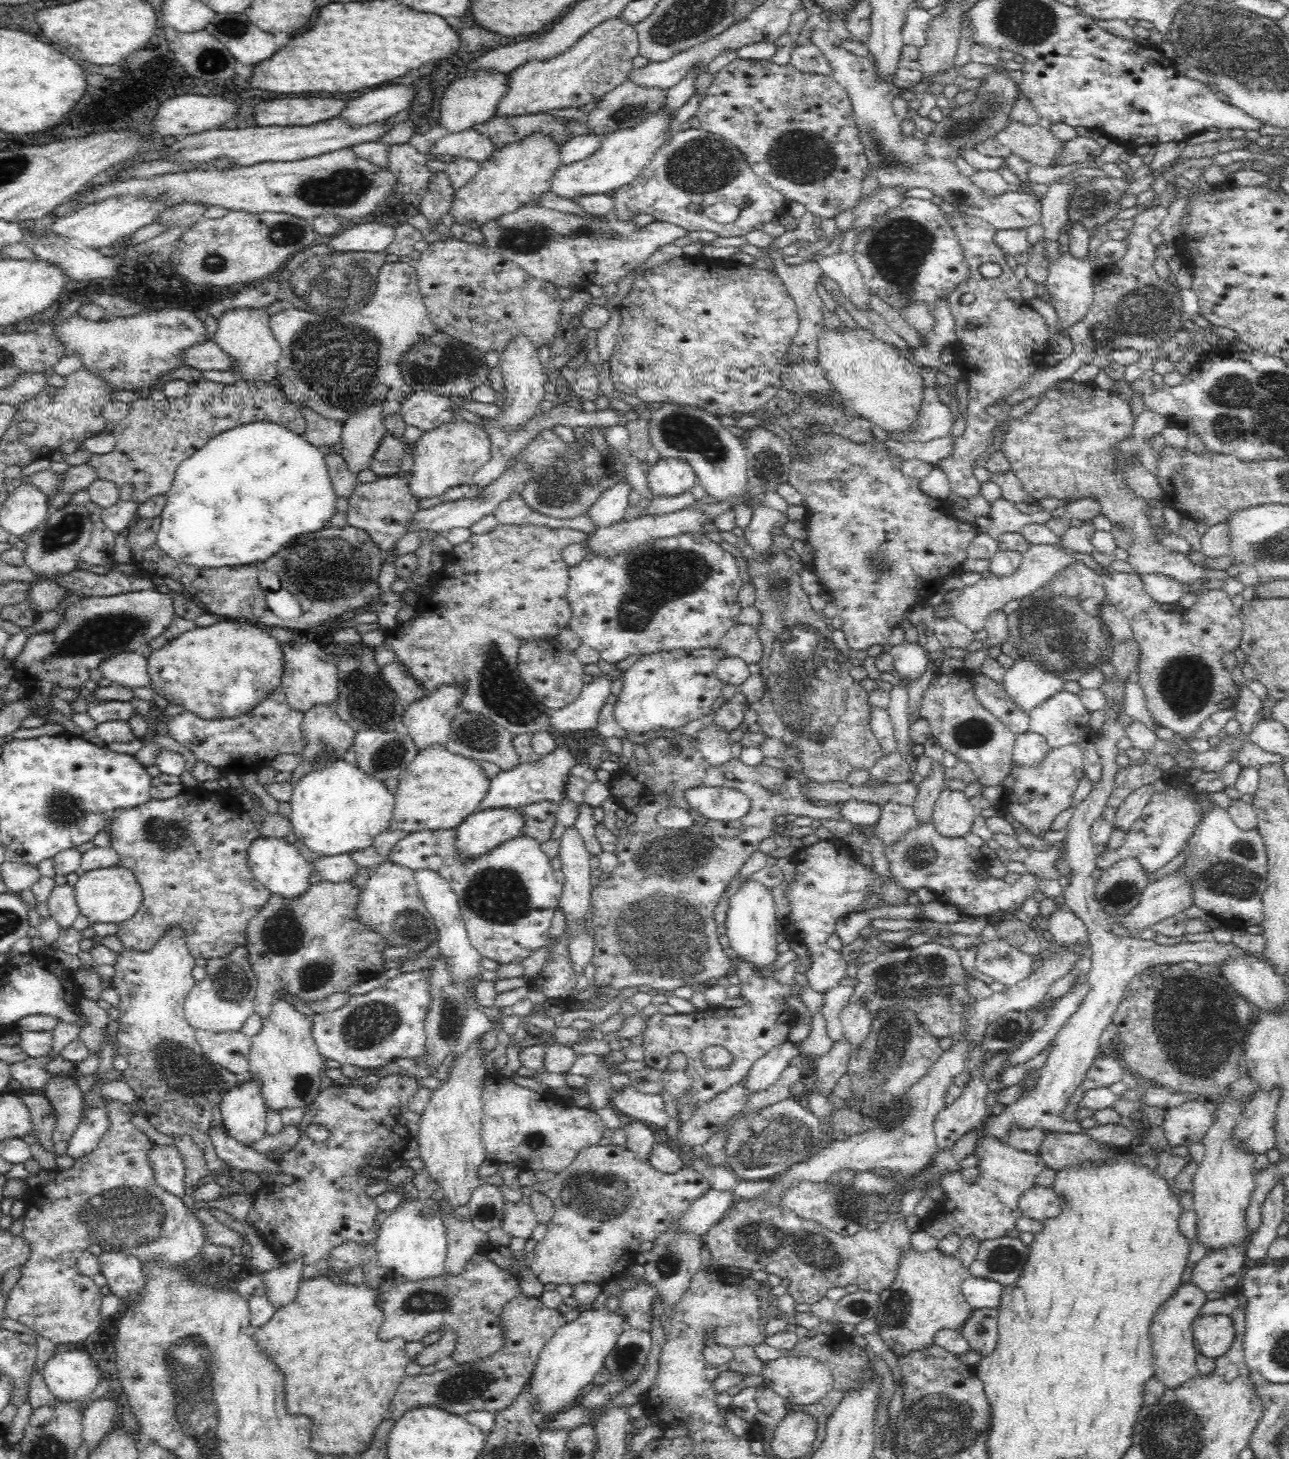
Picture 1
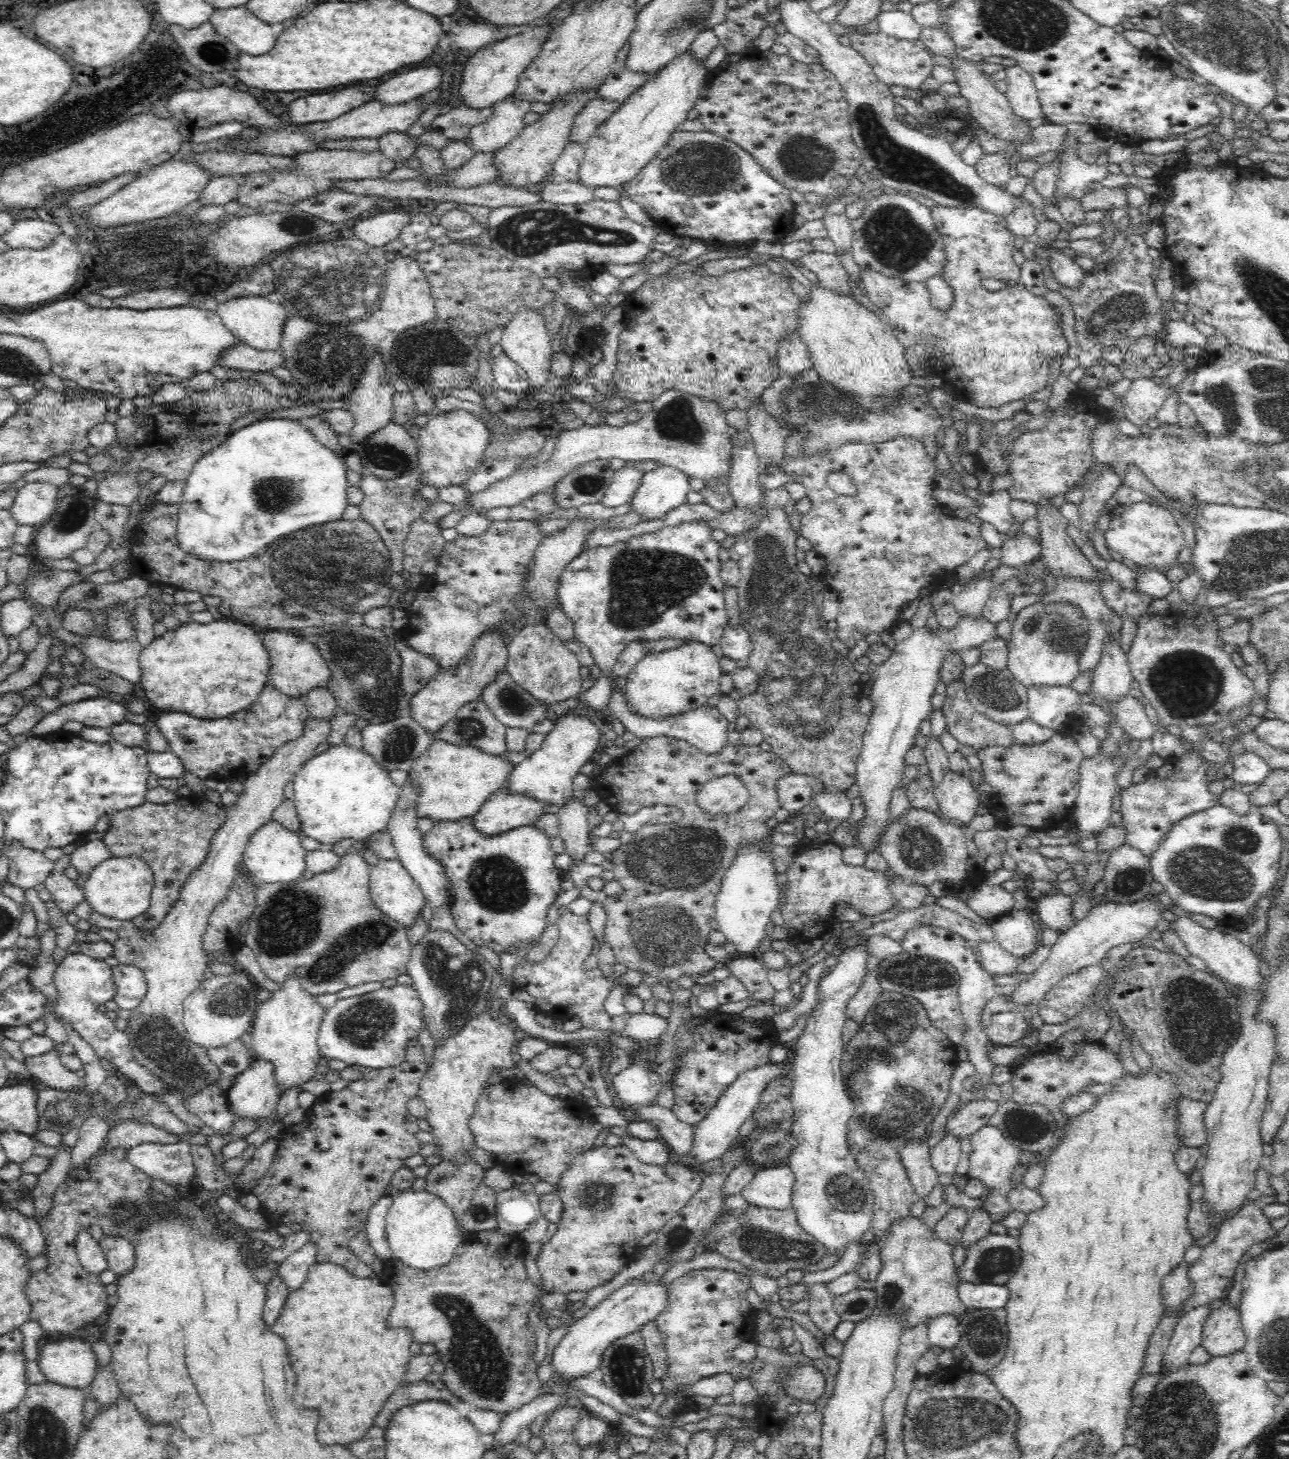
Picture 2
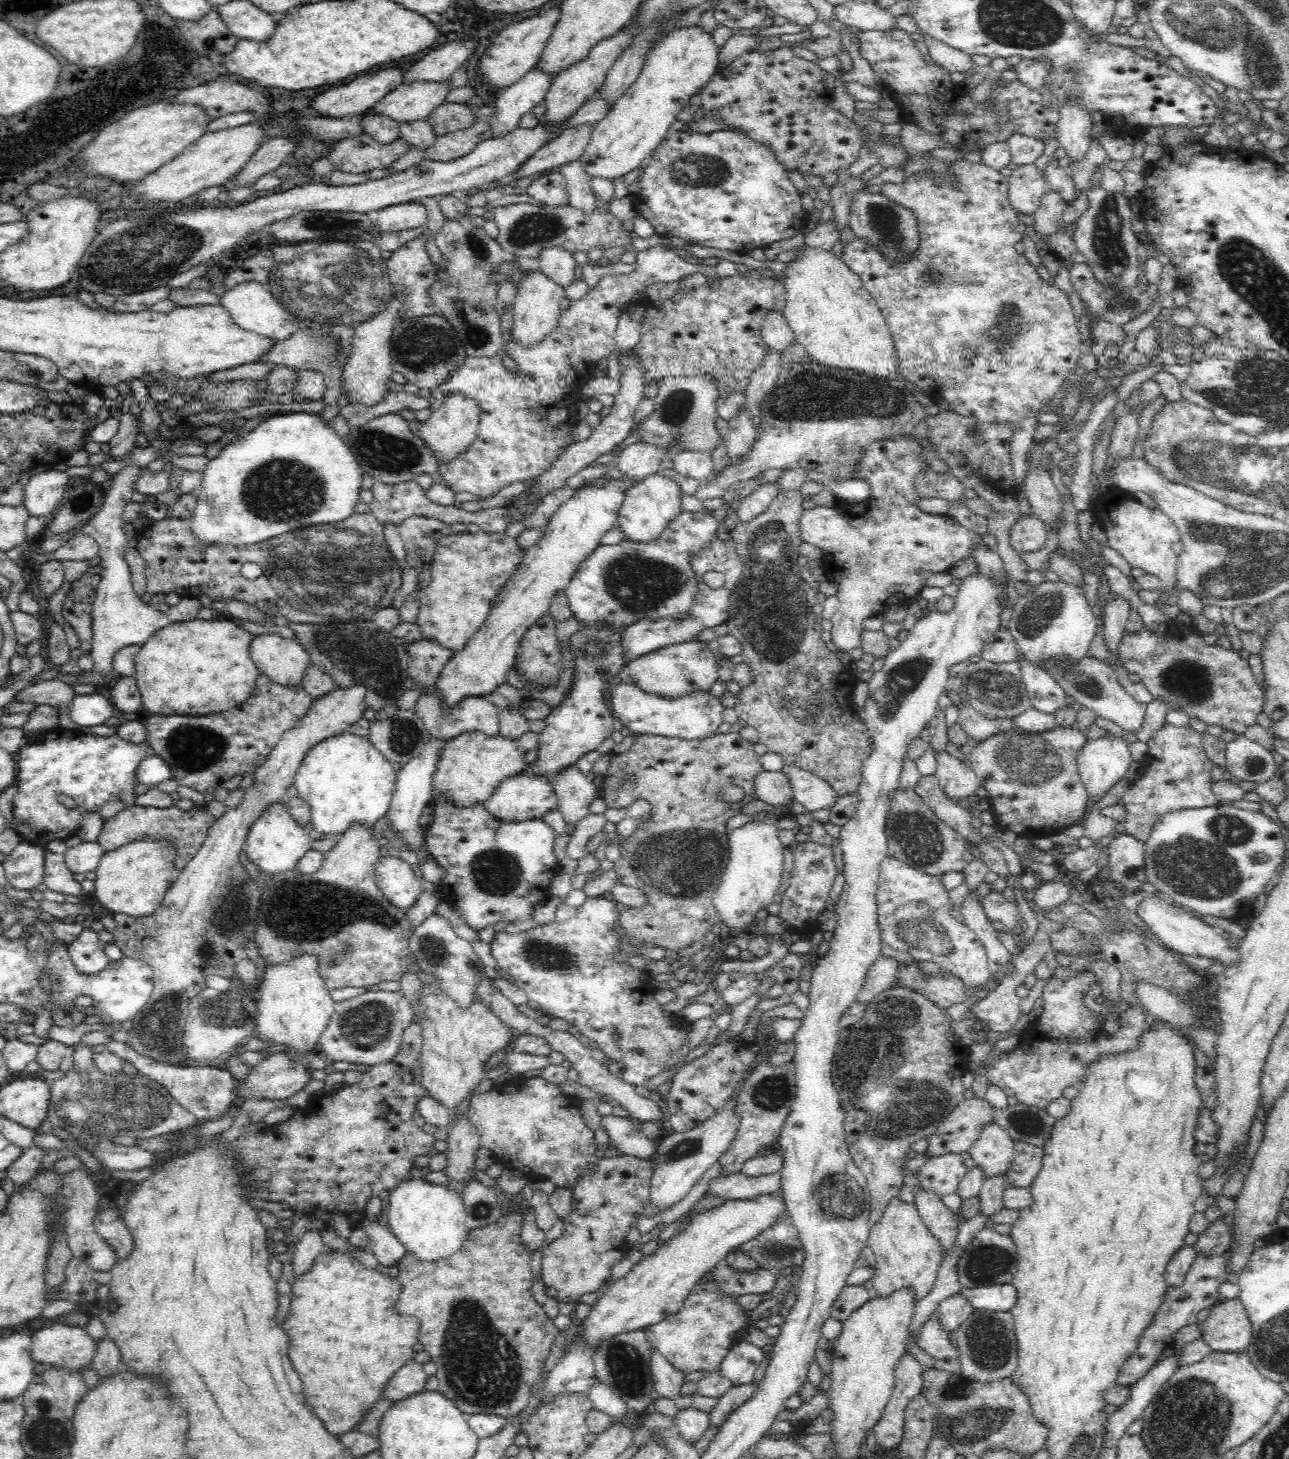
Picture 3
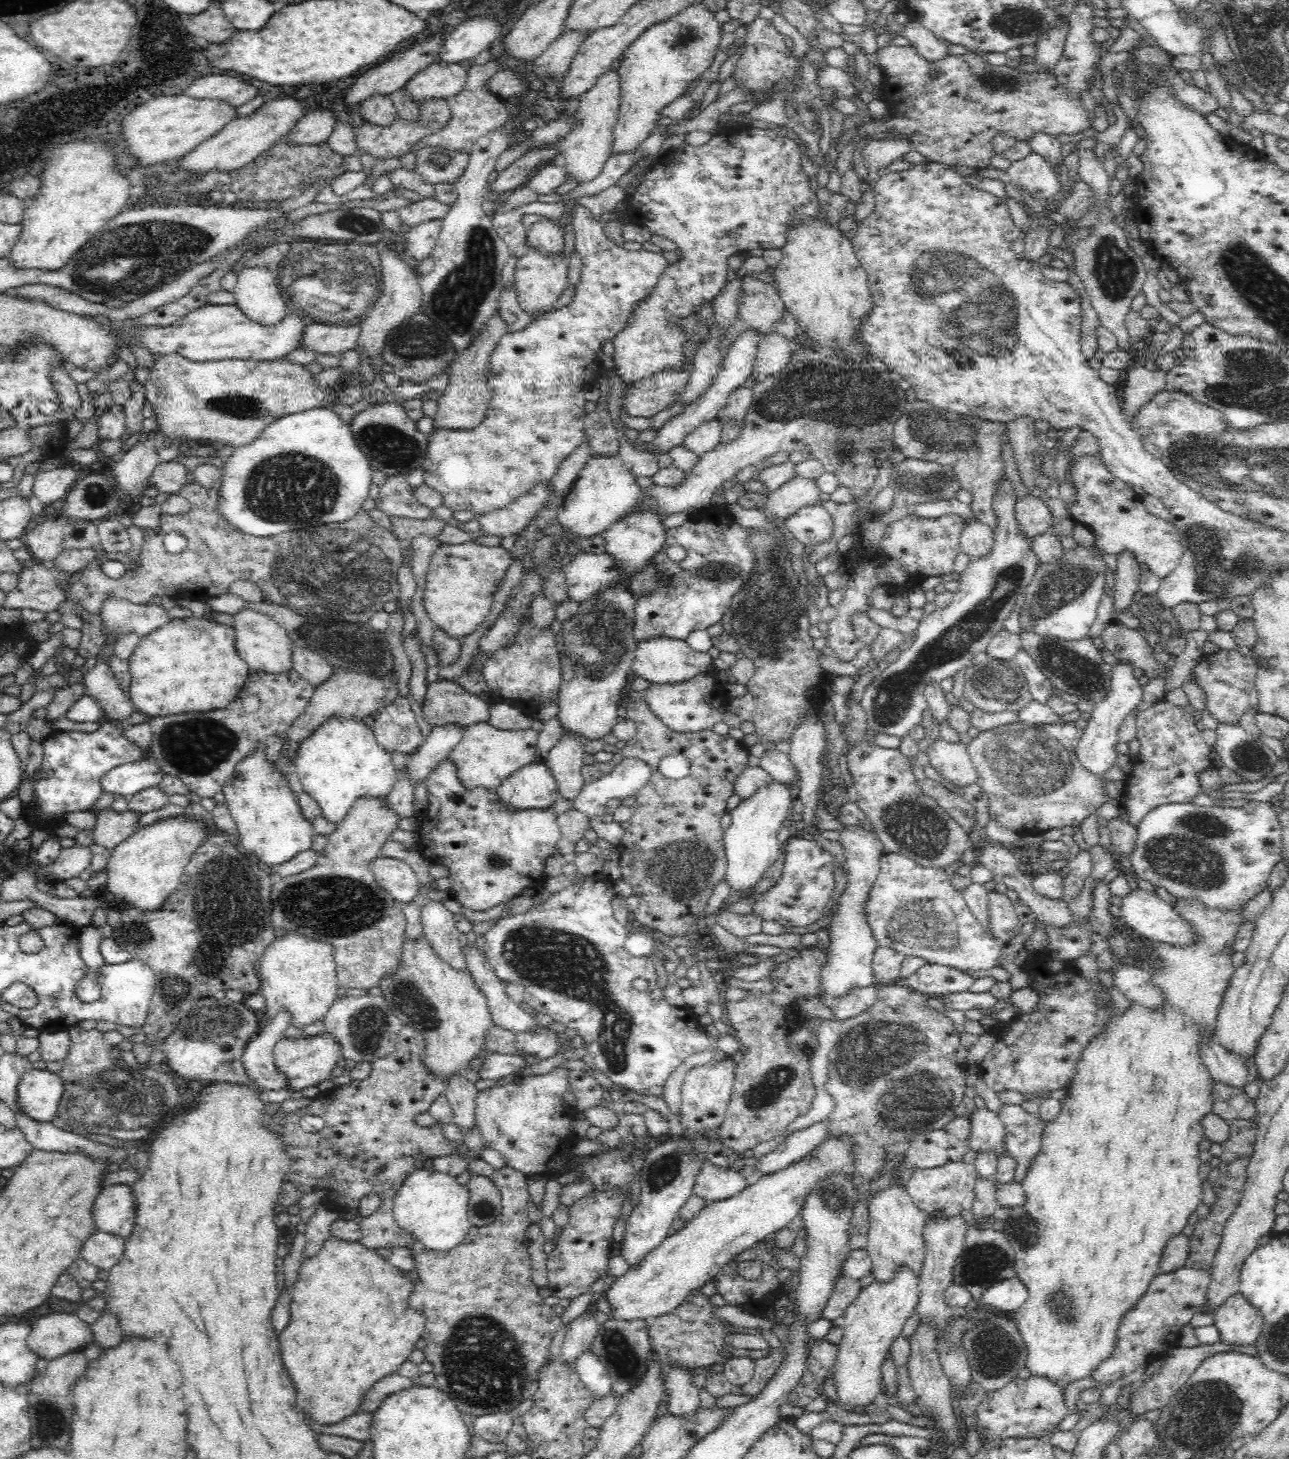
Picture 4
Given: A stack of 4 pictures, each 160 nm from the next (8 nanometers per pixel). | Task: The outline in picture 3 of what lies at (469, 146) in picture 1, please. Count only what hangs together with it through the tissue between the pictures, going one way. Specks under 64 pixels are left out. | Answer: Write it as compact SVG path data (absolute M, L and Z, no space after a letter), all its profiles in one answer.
M534 64L520 80L505 87L497 96L494 106L485 111L489 113L492 134L502 137L518 128L520 117L544 102L553 80L554 74L545 74Z

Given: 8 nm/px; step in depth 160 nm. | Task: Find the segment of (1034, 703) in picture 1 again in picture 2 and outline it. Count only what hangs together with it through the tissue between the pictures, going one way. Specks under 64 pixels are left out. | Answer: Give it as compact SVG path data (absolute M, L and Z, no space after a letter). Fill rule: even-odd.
M1044 600L1025 606L1010 619L1012 631L1008 642L1008 670L1012 676L1026 688L1062 687L1070 685L1079 676L1080 669L1078 656L1080 656L1079 640L1083 632L1088 634L1091 621L1086 619L1082 609L1075 604L1053 604L1045 603ZM1054 639L1056 645L1050 645L1049 640Z

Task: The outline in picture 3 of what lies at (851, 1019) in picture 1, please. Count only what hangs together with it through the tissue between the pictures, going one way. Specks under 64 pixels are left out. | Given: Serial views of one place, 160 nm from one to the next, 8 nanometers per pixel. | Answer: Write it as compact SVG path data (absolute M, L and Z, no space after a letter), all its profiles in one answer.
M881 954L865 976L864 987L857 994L857 1001L869 1003L886 988L892 987L897 972L898 961L896 958Z

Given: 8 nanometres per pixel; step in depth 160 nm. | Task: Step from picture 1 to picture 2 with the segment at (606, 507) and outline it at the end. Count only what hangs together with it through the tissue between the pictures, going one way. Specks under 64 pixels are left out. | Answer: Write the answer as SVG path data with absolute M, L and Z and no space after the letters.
M625 462L622 468L615 470L612 484L601 498L603 506L622 506L634 496L634 492L642 482L644 471L639 465L633 462Z

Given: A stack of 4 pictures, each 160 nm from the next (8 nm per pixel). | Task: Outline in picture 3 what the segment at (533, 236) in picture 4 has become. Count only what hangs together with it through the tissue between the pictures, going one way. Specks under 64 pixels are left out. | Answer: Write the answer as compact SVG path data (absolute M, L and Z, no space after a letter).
M552 246L542 250L539 255L539 268L548 278L560 286L568 286L574 278L574 262L572 254L564 247Z

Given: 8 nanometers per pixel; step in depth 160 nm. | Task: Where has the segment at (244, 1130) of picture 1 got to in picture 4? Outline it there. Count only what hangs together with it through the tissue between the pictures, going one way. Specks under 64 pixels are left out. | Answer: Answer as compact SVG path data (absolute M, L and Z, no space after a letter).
M323 1033L300 1038L284 1036L276 1043L272 1055L275 1068L286 1075L289 1089L294 1095L299 1095L304 1088L318 1086L323 1080L335 1076L338 1073L337 1063L342 1059L337 1040Z

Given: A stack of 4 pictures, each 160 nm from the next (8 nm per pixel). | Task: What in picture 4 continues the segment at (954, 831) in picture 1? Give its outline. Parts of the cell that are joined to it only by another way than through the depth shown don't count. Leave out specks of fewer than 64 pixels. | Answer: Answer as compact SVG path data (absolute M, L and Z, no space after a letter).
M939 737L930 742L926 752L931 766L954 789L976 783L978 775L966 744L944 741Z

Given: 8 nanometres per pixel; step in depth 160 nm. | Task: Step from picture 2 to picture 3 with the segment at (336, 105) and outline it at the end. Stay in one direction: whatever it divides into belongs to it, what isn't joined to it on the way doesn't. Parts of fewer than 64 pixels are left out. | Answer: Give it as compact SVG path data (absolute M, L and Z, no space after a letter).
M411 66L380 69L378 72L360 76L339 87L332 87L315 98L312 108L320 117L342 116L367 112L389 92L403 83L403 74Z

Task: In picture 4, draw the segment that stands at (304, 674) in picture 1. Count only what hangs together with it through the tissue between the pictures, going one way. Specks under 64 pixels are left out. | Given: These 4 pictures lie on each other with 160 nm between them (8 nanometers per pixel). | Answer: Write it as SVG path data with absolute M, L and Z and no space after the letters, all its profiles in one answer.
M246 608L232 614L232 625L230 627L234 629L235 649L238 657L246 662L249 673L263 671L278 675L293 669L291 659L293 640L289 637L287 630L271 616Z

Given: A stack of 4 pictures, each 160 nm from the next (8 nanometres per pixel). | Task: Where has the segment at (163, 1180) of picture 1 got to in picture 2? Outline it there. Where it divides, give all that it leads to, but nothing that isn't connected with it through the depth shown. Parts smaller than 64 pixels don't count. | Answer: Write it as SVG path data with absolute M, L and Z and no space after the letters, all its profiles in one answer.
M148 1142L126 1148L126 1158L151 1180L164 1180L170 1186L188 1184L195 1175L191 1146L191 1142L170 1145Z

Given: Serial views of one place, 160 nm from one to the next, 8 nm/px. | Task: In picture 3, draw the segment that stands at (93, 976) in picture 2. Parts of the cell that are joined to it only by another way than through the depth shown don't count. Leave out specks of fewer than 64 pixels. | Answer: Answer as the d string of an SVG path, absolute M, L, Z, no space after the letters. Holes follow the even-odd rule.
M89 927L84 928L76 940L68 944L67 949L76 970L88 976L100 972L111 961L104 953L104 947L99 933ZM112 1039L108 1048L122 1060L127 1060L136 1066L137 1072L142 1073L148 1078L161 1083L166 1090L179 1102L188 1112L194 1114L201 1124L207 1121L214 1121L220 1114L228 1113L232 1098L234 1098L234 1089L237 1081L232 1073L227 1069L222 1069L219 1065L201 1065L199 1067L180 1067L173 1066L166 1062L157 1062L142 1056L128 1044L122 1044Z

